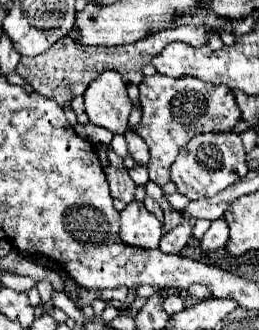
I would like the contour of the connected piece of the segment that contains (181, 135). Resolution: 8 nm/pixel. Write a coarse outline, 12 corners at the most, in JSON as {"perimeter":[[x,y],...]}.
{"perimeter":[[193,76],[139,86],[149,178],[169,182],[187,140],[241,118],[231,88]]}

